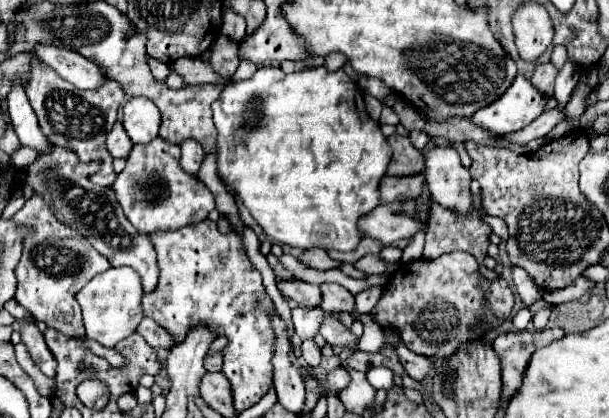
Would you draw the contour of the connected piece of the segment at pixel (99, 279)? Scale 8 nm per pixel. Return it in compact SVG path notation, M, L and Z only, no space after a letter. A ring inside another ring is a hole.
M109 268L107 272L97 274L87 286L77 292L75 298L83 310L83 322L87 330L85 336L105 348L113 348L117 342L131 336L143 320L143 284L139 274L131 268Z

